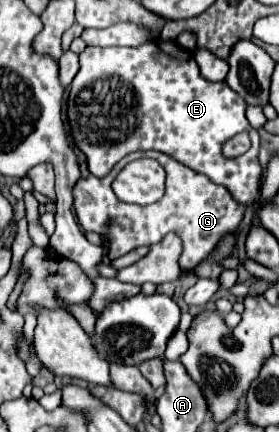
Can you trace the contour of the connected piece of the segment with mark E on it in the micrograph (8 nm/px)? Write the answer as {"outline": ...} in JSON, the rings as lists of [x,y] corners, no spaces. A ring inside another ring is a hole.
{"outline":[[[153,41],[139,47],[87,47],[81,55],[81,69],[75,75],[69,91],[69,123],[77,147],[87,155],[89,171],[95,177],[105,177],[111,167],[125,155],[139,149],[157,149],[175,161],[187,165],[195,173],[207,175],[211,181],[227,187],[231,195],[243,205],[259,205],[261,189],[261,165],[257,161],[259,153],[259,133],[249,125],[245,117],[247,103],[227,87],[225,81],[213,83],[199,75],[199,65],[195,57],[181,49],[177,43]],[[247,131],[251,137],[251,149],[239,159],[227,159],[221,155],[221,145],[237,133]]]}

